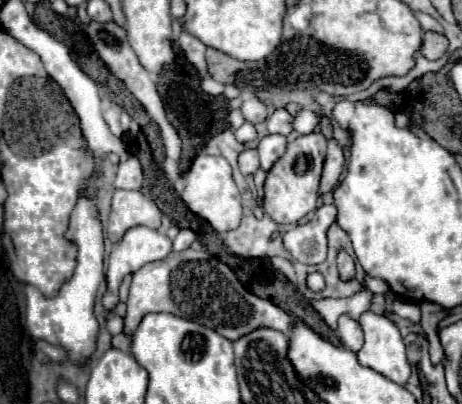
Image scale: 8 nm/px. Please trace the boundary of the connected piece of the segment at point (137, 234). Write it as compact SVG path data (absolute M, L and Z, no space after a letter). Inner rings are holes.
M146 226L130 228L124 238L112 248L108 260L108 290L104 294L104 308L110 310L118 304L118 286L124 276L136 272L148 262L166 258L172 252L172 240L158 230Z

